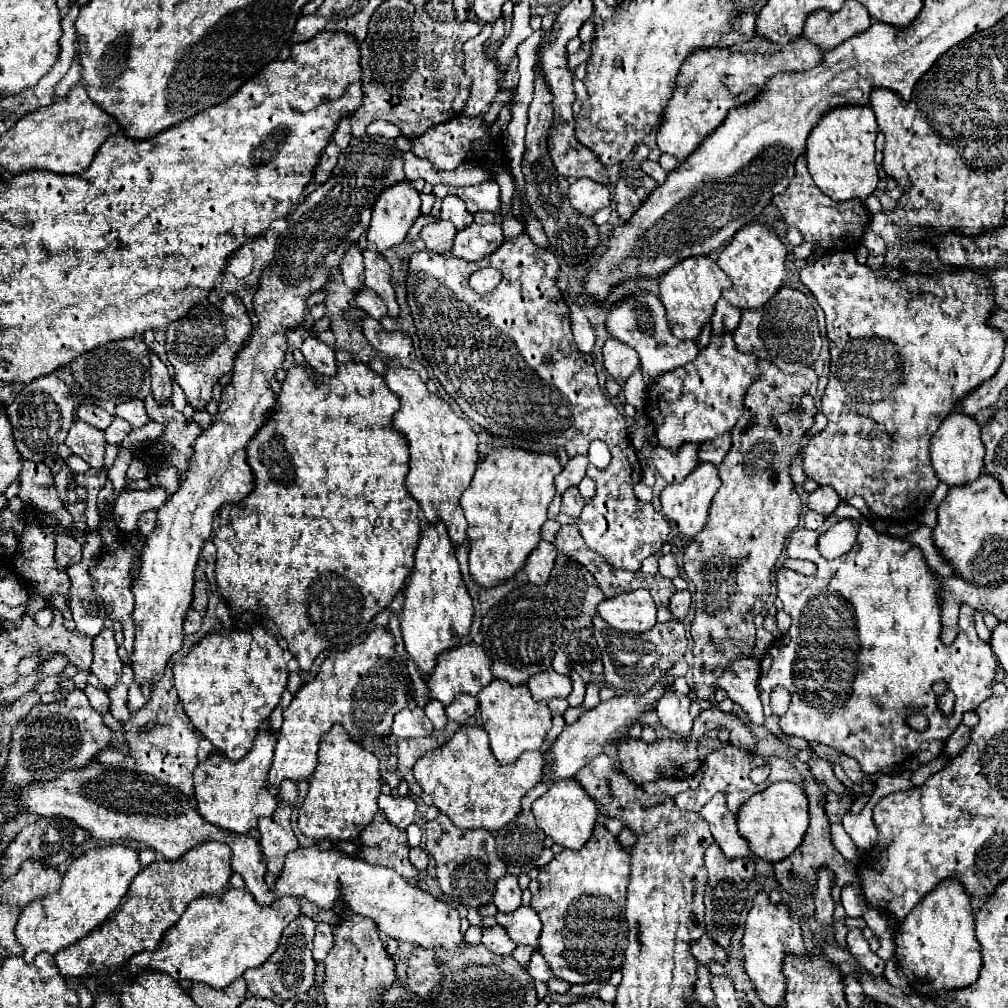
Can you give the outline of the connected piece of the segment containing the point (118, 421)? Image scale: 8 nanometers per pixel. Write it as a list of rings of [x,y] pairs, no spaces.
[[[114,417],[112,425],[106,429],[106,443],[114,443],[114,445],[120,445],[122,439],[132,431],[130,423],[124,421],[122,417]]]

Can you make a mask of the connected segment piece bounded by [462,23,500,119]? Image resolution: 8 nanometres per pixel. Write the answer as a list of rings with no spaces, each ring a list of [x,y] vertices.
[[[484,23],[482,31],[474,39],[468,39],[468,43],[464,45],[464,73],[468,75],[472,85],[462,115],[470,119],[480,117],[500,91],[496,61],[490,59],[482,49],[484,43],[490,39],[490,27],[492,25]]]

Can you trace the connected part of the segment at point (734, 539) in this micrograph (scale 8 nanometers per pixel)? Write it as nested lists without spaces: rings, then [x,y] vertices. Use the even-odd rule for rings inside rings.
[[[758,359],[758,381],[754,381],[746,393],[746,399],[744,399],[744,413],[742,417],[738,419],[736,427],[732,429],[732,447],[728,451],[728,455],[724,457],[722,465],[718,467],[720,471],[720,479],[722,479],[722,485],[712,501],[712,507],[710,507],[710,521],[706,523],[706,529],[702,529],[702,533],[698,533],[698,537],[694,537],[694,541],[688,545],[688,549],[684,551],[684,571],[686,575],[692,579],[694,587],[696,587],[696,593],[694,593],[694,607],[696,607],[696,615],[694,615],[694,621],[692,621],[692,627],[690,627],[690,633],[692,633],[692,639],[694,639],[694,663],[692,663],[692,677],[694,677],[694,691],[696,691],[696,697],[698,699],[710,699],[716,691],[716,685],[714,681],[718,679],[718,673],[722,673],[722,669],[734,659],[734,657],[750,657],[750,651],[754,647],[754,641],[756,641],[756,629],[754,629],[754,617],[762,611],[762,607],[766,605],[768,597],[770,597],[770,575],[774,571],[774,565],[784,549],[784,543],[790,535],[790,531],[794,531],[800,523],[800,513],[802,513],[802,497],[798,495],[796,491],[796,485],[794,481],[790,479],[790,465],[800,449],[800,441],[802,437],[806,435],[806,431],[814,425],[814,415],[816,415],[816,403],[814,403],[814,397],[816,397],[816,389],[818,389],[818,375],[814,371],[812,365],[806,365],[806,371],[804,373],[784,373],[780,371],[776,365],[770,365],[770,361],[766,359]]]

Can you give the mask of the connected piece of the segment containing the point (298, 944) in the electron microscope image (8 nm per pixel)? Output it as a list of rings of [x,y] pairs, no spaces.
[[[302,915],[296,921],[292,921],[282,933],[280,945],[274,951],[274,955],[270,955],[260,967],[248,969],[244,973],[250,995],[284,1003],[290,997],[306,993],[314,983],[314,967],[316,967],[312,959],[312,937],[314,937],[314,921],[310,917]]]

